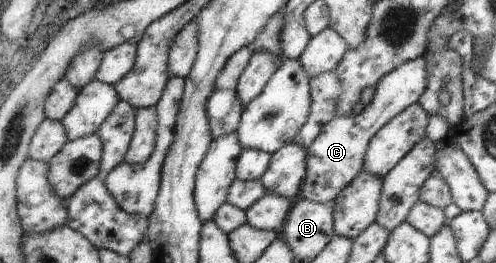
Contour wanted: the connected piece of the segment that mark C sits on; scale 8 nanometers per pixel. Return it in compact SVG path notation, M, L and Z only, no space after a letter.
M425 54L403 63L378 82L374 99L359 115L334 117L321 129L319 136L306 149L306 175L300 186L304 199L321 204L334 201L355 179L364 167L365 153L377 131L408 106L417 103L424 93L428 83L427 65L428 59Z

